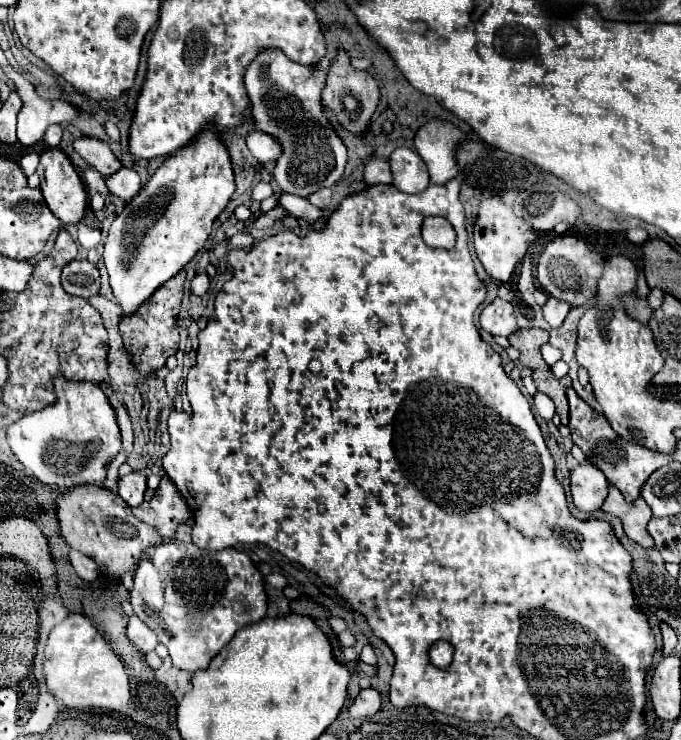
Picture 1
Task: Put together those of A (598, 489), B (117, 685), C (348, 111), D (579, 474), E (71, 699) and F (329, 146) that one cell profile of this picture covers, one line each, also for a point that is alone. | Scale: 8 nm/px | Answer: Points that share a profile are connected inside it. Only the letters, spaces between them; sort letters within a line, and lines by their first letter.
A D
B E
C
F

